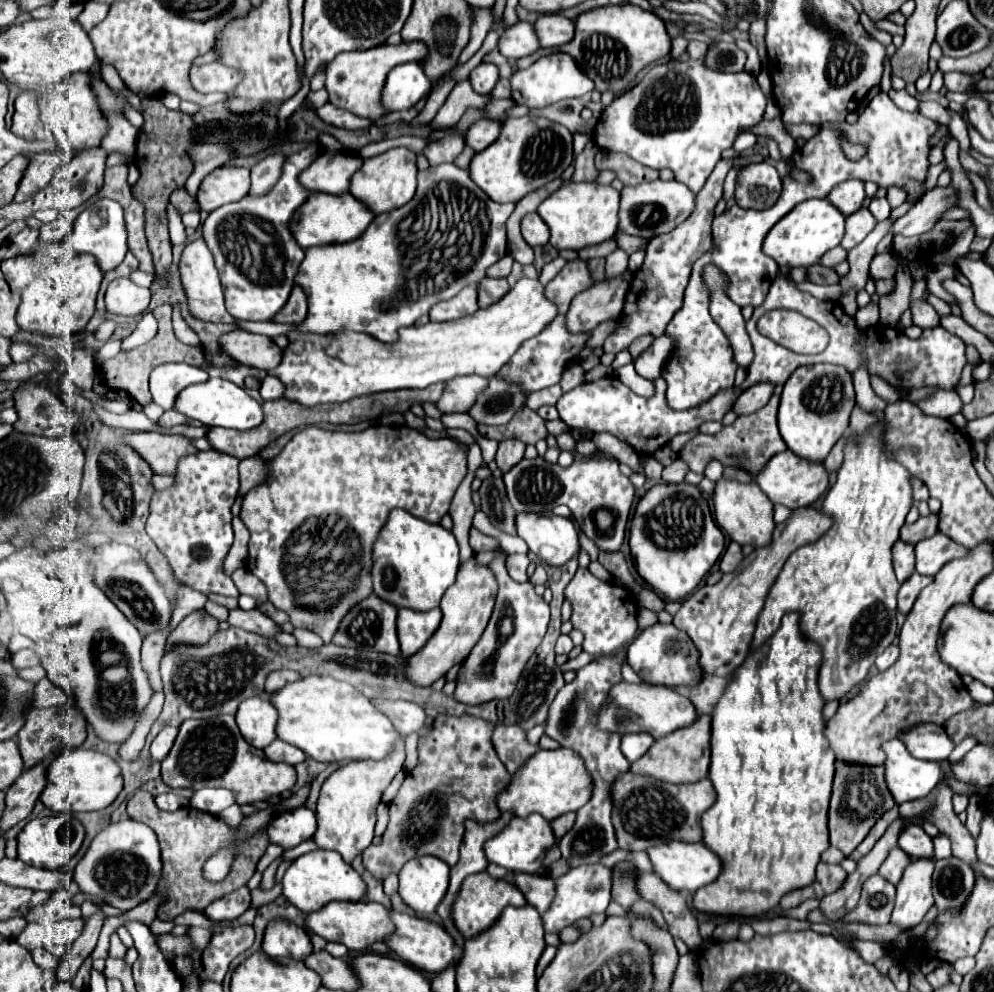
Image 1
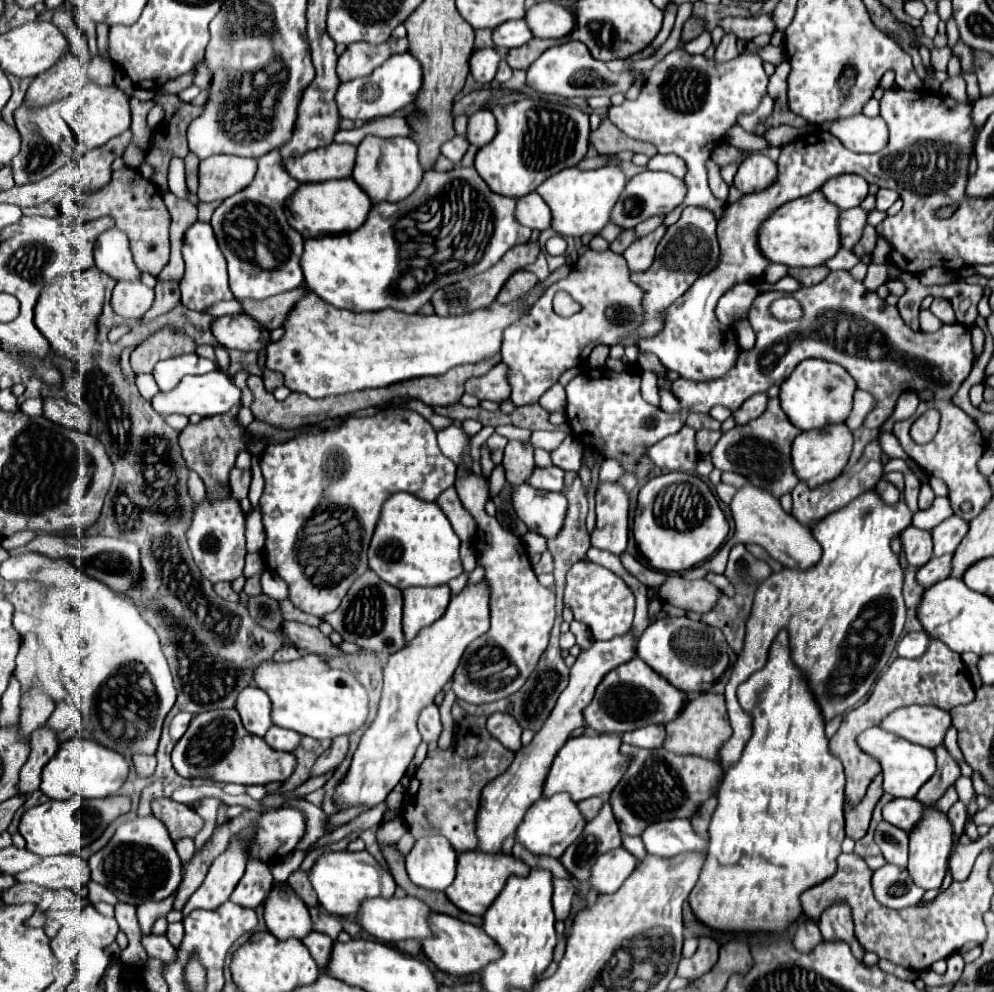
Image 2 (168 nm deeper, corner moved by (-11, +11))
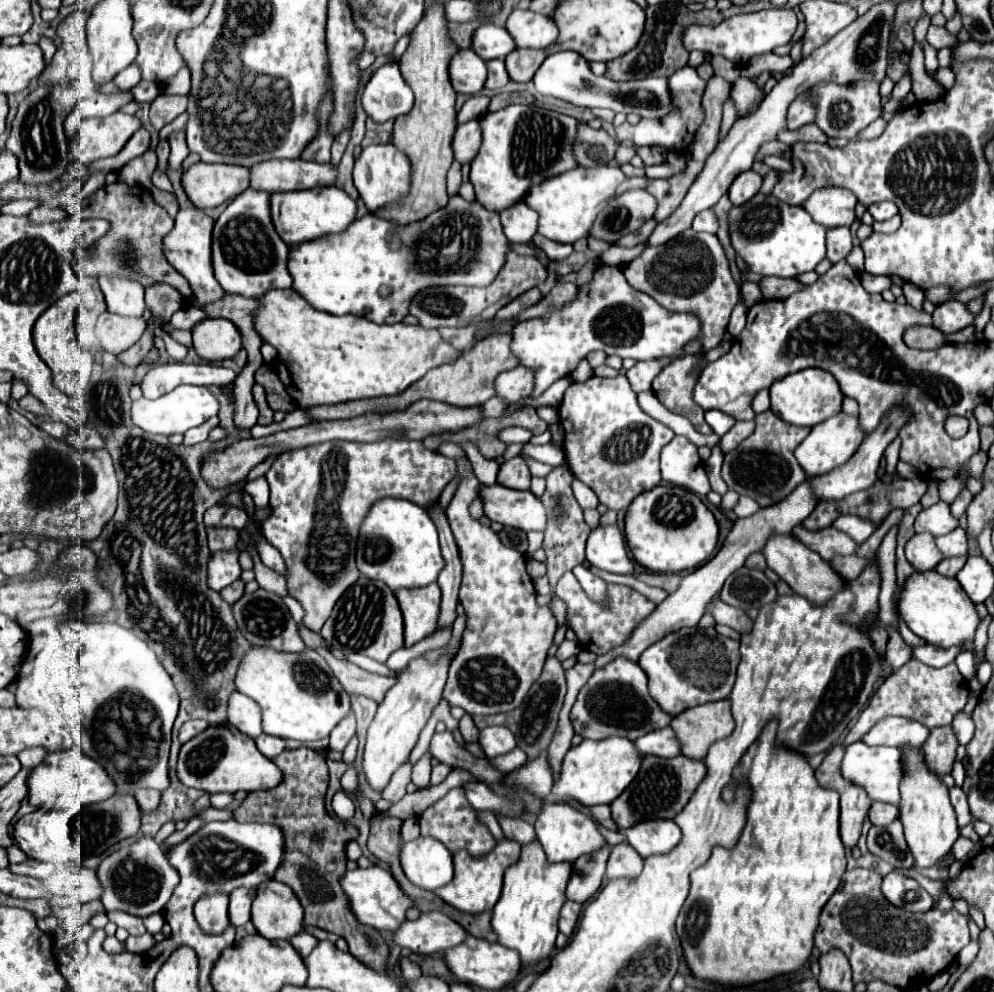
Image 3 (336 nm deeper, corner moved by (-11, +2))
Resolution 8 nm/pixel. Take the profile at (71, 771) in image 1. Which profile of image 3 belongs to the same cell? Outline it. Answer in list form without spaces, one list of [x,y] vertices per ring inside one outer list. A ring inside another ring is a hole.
[[[67,749],[67,751],[55,751],[49,753],[29,775],[27,779],[27,799],[33,807],[43,807],[43,809],[55,809],[57,801],[63,799],[75,799],[83,805],[99,803],[103,799],[109,799],[115,793],[115,783],[111,783],[111,777],[95,763],[91,757],[83,755],[81,749]]]

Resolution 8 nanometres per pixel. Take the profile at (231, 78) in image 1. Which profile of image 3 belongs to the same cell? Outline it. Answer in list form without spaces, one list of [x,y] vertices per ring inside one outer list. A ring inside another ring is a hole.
[[[183,67],[177,75],[167,79],[167,83],[163,83],[159,91],[167,93],[167,95],[187,95],[189,89],[191,89],[191,75],[189,75],[187,67]]]

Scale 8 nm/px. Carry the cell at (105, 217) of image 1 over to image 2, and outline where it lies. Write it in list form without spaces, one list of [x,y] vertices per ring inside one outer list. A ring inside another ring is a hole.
[[[117,226],[97,236],[95,266],[117,280],[139,280],[139,274],[141,274],[133,262],[129,238]]]

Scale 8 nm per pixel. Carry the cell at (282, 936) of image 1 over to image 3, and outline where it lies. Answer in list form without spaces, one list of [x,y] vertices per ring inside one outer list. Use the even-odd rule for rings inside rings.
[[[269,879],[257,887],[251,921],[267,939],[291,939],[303,929],[303,907],[291,887]]]

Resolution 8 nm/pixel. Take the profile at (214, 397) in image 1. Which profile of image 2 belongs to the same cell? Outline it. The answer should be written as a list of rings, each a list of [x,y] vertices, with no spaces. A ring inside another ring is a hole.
[[[215,370],[209,374],[201,374],[201,376],[187,376],[183,378],[183,382],[179,382],[179,386],[171,392],[159,392],[153,400],[151,406],[159,412],[159,414],[199,414],[199,416],[217,416],[217,414],[225,414],[235,406],[241,406],[241,388],[223,372]]]

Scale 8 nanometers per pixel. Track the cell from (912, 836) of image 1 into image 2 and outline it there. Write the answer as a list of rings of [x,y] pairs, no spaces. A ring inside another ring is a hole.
[[[895,798],[893,802],[885,804],[883,818],[889,824],[909,832],[909,830],[913,830],[921,822],[923,806],[919,806],[919,802],[915,798]]]

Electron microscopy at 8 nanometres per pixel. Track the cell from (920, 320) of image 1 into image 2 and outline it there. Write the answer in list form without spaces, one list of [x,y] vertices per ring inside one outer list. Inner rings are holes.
[[[935,298],[931,304],[931,312],[943,322],[943,324],[953,324],[955,322],[955,312],[951,308],[951,302],[945,298]]]

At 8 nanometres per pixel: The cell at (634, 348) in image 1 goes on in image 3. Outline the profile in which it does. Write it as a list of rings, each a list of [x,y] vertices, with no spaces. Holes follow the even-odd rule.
[[[687,355],[665,367],[653,381],[655,397],[673,413],[687,417],[699,433],[711,433],[703,419],[703,409],[693,401],[693,389],[707,365],[705,355]]]

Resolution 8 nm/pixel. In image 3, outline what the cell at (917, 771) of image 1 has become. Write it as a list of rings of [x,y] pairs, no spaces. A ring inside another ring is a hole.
[[[857,741],[845,747],[845,755],[841,761],[841,775],[853,785],[865,789],[871,801],[883,801],[883,803],[897,805],[901,773],[903,773],[901,753],[895,747],[869,747],[863,741]]]

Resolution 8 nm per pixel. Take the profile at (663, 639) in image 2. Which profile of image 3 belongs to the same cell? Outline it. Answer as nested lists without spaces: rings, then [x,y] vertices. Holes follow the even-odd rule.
[[[715,627],[679,629],[647,647],[637,663],[649,679],[651,697],[675,717],[689,707],[729,697],[739,665],[739,641],[719,635]]]

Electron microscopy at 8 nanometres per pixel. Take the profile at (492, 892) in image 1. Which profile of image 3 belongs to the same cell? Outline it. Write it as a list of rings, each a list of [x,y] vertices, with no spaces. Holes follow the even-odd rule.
[[[505,837],[501,841],[497,841],[495,849],[491,853],[481,855],[481,857],[473,857],[467,851],[457,851],[453,855],[455,875],[453,875],[451,883],[435,889],[435,893],[445,903],[449,903],[451,907],[455,907],[459,911],[465,911],[465,913],[483,913],[483,911],[489,911],[489,909],[495,907],[495,903],[501,897],[505,869],[519,859],[519,853],[521,853],[521,845],[517,841],[511,841],[511,839],[505,839]]]

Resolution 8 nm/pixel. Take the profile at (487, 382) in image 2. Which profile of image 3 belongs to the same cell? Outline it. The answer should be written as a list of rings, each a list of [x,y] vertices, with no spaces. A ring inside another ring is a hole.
[[[515,367],[509,371],[503,371],[497,381],[497,395],[507,399],[509,403],[517,403],[523,397],[529,397],[535,389],[535,371],[531,367]]]

